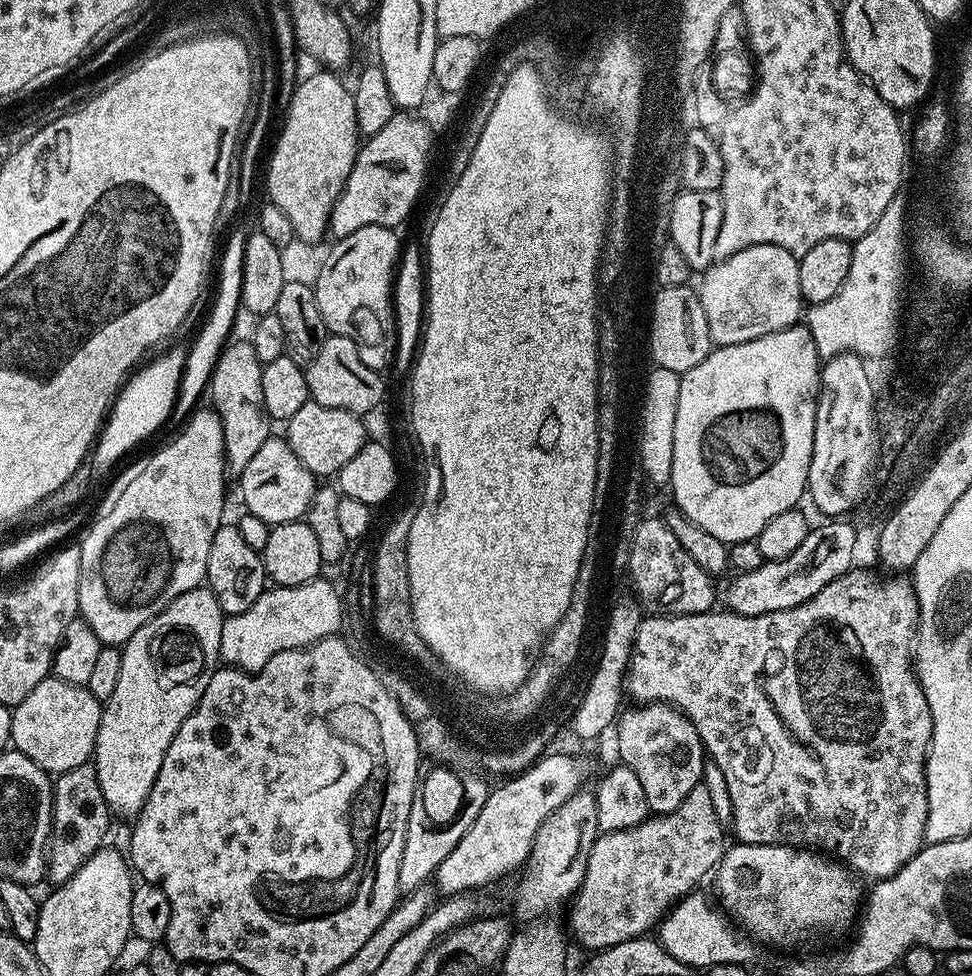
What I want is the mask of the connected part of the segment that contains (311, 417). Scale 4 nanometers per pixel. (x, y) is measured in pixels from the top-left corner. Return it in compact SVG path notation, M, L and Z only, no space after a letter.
M311 399L286 422L286 428L290 450L298 454L298 462L317 478L332 478L339 474L342 466L362 450L365 435L364 420L357 413L334 410L334 406L322 406Z

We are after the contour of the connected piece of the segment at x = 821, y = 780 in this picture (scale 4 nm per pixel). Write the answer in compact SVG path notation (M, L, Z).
M853 570L842 574L838 578L834 578L834 582L822 586L822 590L818 590L818 594L814 594L814 598L810 598L790 610L778 610L770 614L740 616L731 610L723 610L724 612L713 610L710 612L699 612L698 614L686 614L685 616L665 616L663 614L645 615L638 626L638 634L634 642L632 661L628 664L628 679L626 681L627 695L631 697L631 699L633 696L633 701L635 701L636 704L671 704L672 707L677 708L683 716L688 717L689 722L694 726L694 730L698 730L700 741L704 743L705 753L722 768L722 773L726 776L726 783L730 790L730 800L732 802L732 822L730 828L731 831L736 831L735 839L739 841L739 843L790 844L809 850L819 850L821 853L831 854L835 859L843 862L861 877L869 876L869 881L872 882L885 880L894 874L898 874L898 870L902 870L902 866L906 866L906 862L910 862L910 858L914 858L914 854L918 854L926 843L924 831L926 830L926 818L928 817L928 794L926 792L924 763L928 757L928 747L930 746L930 738L932 737L932 715L930 714L930 706L926 702L926 694L922 694L922 686L918 682L916 669L914 667L914 641L916 639L916 627L920 621L916 591L914 590L911 579L909 579L907 575L888 574L885 575L885 577L885 580L879 580L872 572Z

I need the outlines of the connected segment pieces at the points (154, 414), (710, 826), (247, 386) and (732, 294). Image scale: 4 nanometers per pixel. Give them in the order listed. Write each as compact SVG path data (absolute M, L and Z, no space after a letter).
M183 347L172 348L169 352L162 353L157 360L149 359L128 377L94 445L94 456L96 452L94 464L97 469L110 467L115 460L122 459L135 444L142 443L151 432L156 432L164 423L166 425L169 423L172 407L176 404L176 394L180 390L180 379L184 373L187 357L188 353Z
M702 782L694 786L694 790L686 794L682 806L674 810L649 815L647 820L630 830L601 832L590 850L580 888L570 901L566 924L571 939L576 939L587 950L599 950L651 933L683 896L697 891L700 883L715 873L726 851L724 832L725 825L718 820L710 793Z
M233 339L221 352L212 371L211 403L222 422L224 466L227 475L232 478L242 475L254 454L258 454L262 442L266 442L273 435L274 421L266 410L266 402L262 402L263 369L264 365L258 360L251 342Z
M773 244L738 250L738 254L730 254L730 258L703 269L698 291L713 345L725 348L750 342L797 323L802 316L799 273L797 256L790 254L788 248Z

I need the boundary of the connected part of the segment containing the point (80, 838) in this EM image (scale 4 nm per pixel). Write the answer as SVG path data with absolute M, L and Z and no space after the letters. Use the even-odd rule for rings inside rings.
M95 763L74 766L74 770L66 770L55 777L52 786L52 833L48 839L47 879L53 885L65 884L80 867L89 860L99 848L105 847L108 836L108 820L110 813L106 806L106 798L102 798L102 786L98 786L98 774Z

